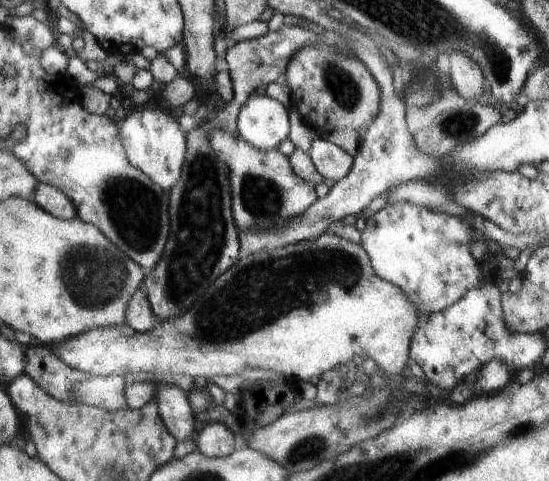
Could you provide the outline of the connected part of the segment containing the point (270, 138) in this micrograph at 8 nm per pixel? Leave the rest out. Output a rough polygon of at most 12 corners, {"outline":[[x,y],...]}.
{"outline":[[254,93],[239,111],[238,135],[258,152],[288,139],[289,110]]}

